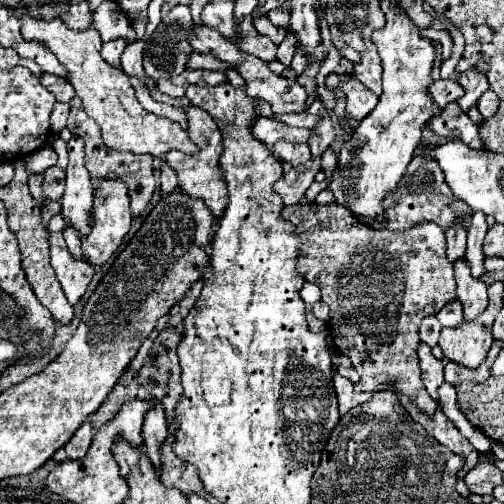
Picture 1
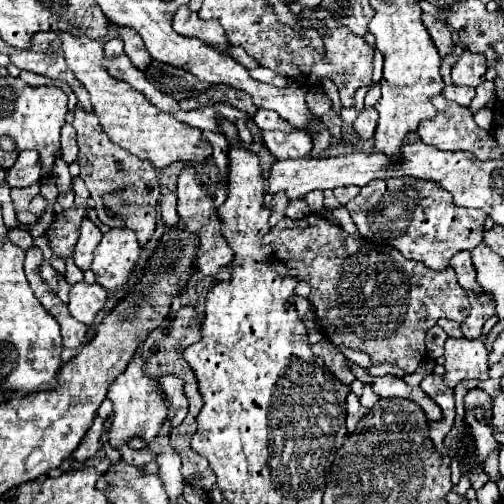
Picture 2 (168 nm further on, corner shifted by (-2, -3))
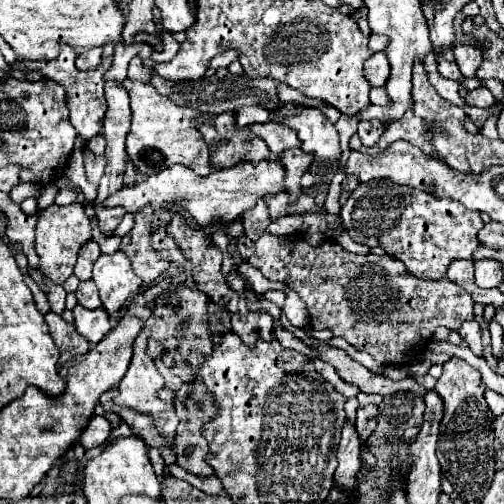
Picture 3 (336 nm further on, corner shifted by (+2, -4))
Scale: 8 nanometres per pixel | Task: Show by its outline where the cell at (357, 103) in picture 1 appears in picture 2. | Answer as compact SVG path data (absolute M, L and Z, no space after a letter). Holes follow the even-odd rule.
M364 108L364 110L360 110L360 116L354 120L354 130L358 132L358 136L362 140L368 140L368 138L374 136L376 124L378 124L376 110L374 108Z

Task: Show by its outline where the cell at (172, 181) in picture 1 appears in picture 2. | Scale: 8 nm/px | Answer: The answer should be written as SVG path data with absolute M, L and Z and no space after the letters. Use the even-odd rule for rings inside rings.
M164 194L164 202L160 204L160 214L166 226L180 226L180 218L176 216L176 194Z

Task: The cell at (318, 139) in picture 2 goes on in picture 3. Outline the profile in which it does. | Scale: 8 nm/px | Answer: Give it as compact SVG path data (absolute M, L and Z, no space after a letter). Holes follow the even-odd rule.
M288 149L280 155L280 161L284 161L286 167L286 189L290 193L290 203L296 203L300 195L300 179L314 163L314 157L310 153L304 153L302 149Z

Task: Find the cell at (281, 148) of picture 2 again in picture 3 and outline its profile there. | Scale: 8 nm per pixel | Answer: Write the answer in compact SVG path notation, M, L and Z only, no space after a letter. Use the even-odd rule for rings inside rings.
M268 121L264 125L252 125L250 129L260 139L264 139L266 145L270 147L270 151L276 155L282 155L286 149L300 147L300 139L296 137L296 133L284 125L276 125L274 121Z

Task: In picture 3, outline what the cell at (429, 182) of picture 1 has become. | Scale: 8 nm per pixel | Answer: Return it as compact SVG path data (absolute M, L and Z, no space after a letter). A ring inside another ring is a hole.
M368 181L360 183L356 191L350 193L348 201L340 209L340 217L348 235L362 245L368 247L382 247L394 259L400 259L406 269L420 277L420 279L442 279L446 275L448 265L454 259L472 259L472 253L478 249L478 231L484 227L480 213L470 211L458 201L452 199L438 199L430 193L416 191L408 185L396 185L392 181Z

